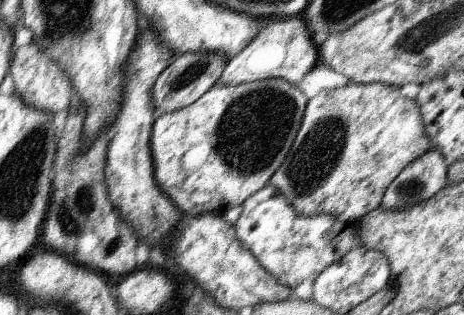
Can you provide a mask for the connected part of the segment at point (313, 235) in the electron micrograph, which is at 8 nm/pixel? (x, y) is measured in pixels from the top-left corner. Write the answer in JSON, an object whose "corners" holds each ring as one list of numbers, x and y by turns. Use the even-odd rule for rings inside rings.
{"corners":[[268,183,249,195,240,208,241,213,233,225,239,243,279,285,285,287,297,287,303,281,313,283,325,267,339,261,347,251,363,246,359,241,358,220,342,222,331,215,299,215]]}

